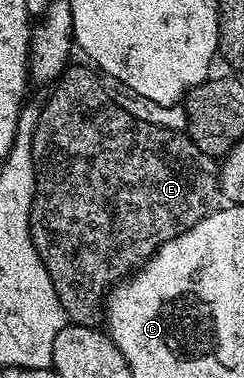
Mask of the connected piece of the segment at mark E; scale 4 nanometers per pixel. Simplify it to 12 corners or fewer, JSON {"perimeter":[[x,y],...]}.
{"perimeter":[[83,65],[32,142],[32,244],[67,319],[223,201],[189,134]]}

